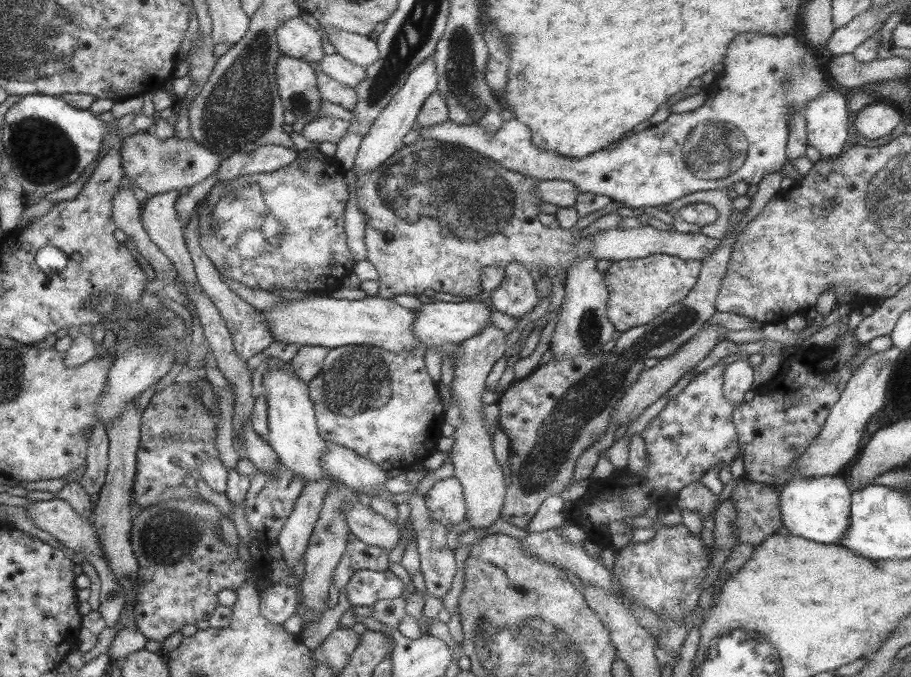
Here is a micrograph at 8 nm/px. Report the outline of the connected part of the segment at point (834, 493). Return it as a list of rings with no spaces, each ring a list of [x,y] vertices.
[[[826,475],[792,479],[780,488],[782,525],[789,535],[805,537],[820,544],[839,544],[850,528],[852,492],[844,476]]]

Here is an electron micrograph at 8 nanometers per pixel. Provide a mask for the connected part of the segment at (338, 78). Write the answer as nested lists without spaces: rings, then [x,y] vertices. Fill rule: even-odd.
[[[337,53],[325,55],[319,60],[319,65],[331,83],[349,91],[365,77],[364,68],[356,66]]]

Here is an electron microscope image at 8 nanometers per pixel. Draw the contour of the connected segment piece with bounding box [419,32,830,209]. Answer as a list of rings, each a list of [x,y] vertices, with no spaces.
[[[744,32],[744,34],[738,36],[732,44],[729,46],[729,51],[726,52],[726,57],[723,60],[724,69],[723,72],[717,76],[714,82],[709,85],[707,99],[705,100],[702,107],[697,108],[696,110],[685,112],[684,114],[674,114],[671,115],[662,123],[657,123],[632,135],[626,137],[623,141],[620,141],[614,149],[604,149],[585,156],[584,158],[564,158],[562,154],[558,154],[552,150],[538,150],[531,141],[531,130],[518,120],[514,118],[504,121],[503,125],[495,132],[495,135],[490,136],[487,133],[487,130],[484,127],[479,127],[478,125],[467,125],[467,124],[458,124],[453,120],[445,120],[443,123],[435,124],[434,126],[424,128],[421,127],[421,138],[429,138],[430,140],[440,140],[444,143],[449,142],[450,144],[459,144],[460,146],[465,146],[466,148],[471,148],[476,151],[478,154],[483,154],[484,156],[490,157],[492,160],[496,160],[498,164],[504,165],[505,168],[512,169],[514,172],[522,173],[528,177],[532,177],[538,181],[542,180],[562,180],[568,183],[572,183],[580,193],[596,193],[604,194],[608,198],[611,198],[616,203],[621,203],[622,206],[632,208],[640,208],[641,206],[655,206],[661,207],[662,204],[669,204],[673,200],[678,200],[686,194],[692,194],[699,191],[713,191],[713,190],[723,190],[728,188],[738,182],[746,182],[746,184],[757,186],[762,182],[766,175],[769,175],[771,172],[777,172],[778,169],[783,168],[784,164],[789,161],[787,155],[787,138],[788,138],[788,117],[790,113],[793,113],[793,110],[804,111],[807,102],[810,102],[816,96],[821,95],[824,91],[829,89],[830,83],[824,74],[820,71],[816,64],[816,56],[813,56],[811,50],[806,49],[802,44],[800,44],[792,35],[784,35],[780,37],[764,36],[764,34],[759,32]]]

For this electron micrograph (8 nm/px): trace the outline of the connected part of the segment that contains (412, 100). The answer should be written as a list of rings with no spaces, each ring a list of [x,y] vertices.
[[[434,55],[425,61],[422,61],[410,74],[405,86],[401,88],[401,92],[394,96],[393,100],[381,112],[381,116],[375,120],[373,128],[369,134],[363,138],[361,148],[355,160],[355,167],[352,171],[356,174],[359,172],[372,172],[376,170],[387,158],[393,155],[402,147],[402,139],[413,129],[417,122],[417,116],[421,111],[421,106],[425,100],[437,90],[439,72],[437,71],[437,62]]]

